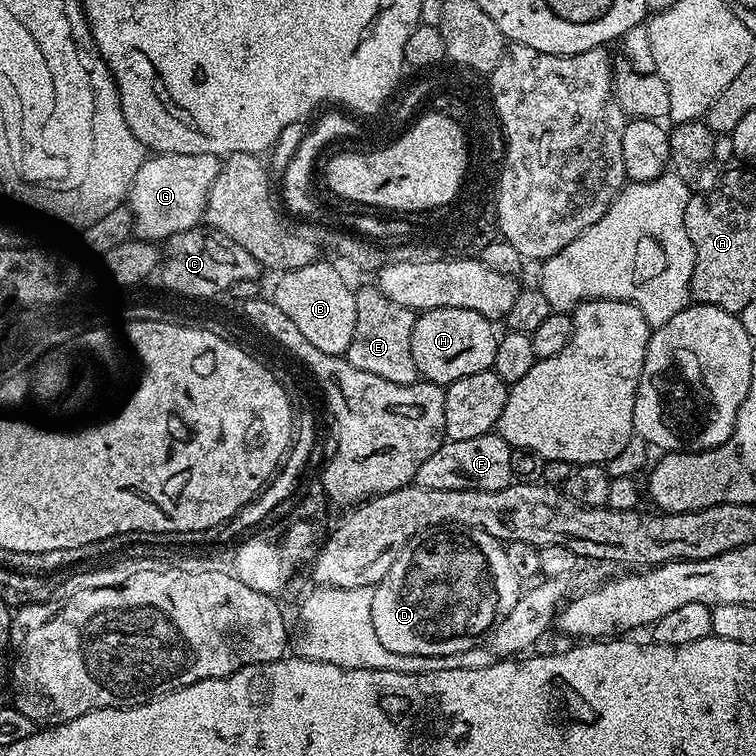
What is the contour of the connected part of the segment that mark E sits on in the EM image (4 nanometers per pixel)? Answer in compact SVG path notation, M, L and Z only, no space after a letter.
M378 286L355 289L357 318L354 323L354 336L349 344L346 358L350 366L366 370L366 374L378 374L386 382L414 384L421 379L414 354L410 350L410 338L414 334L417 313L406 306L398 306L391 298L386 298Z

